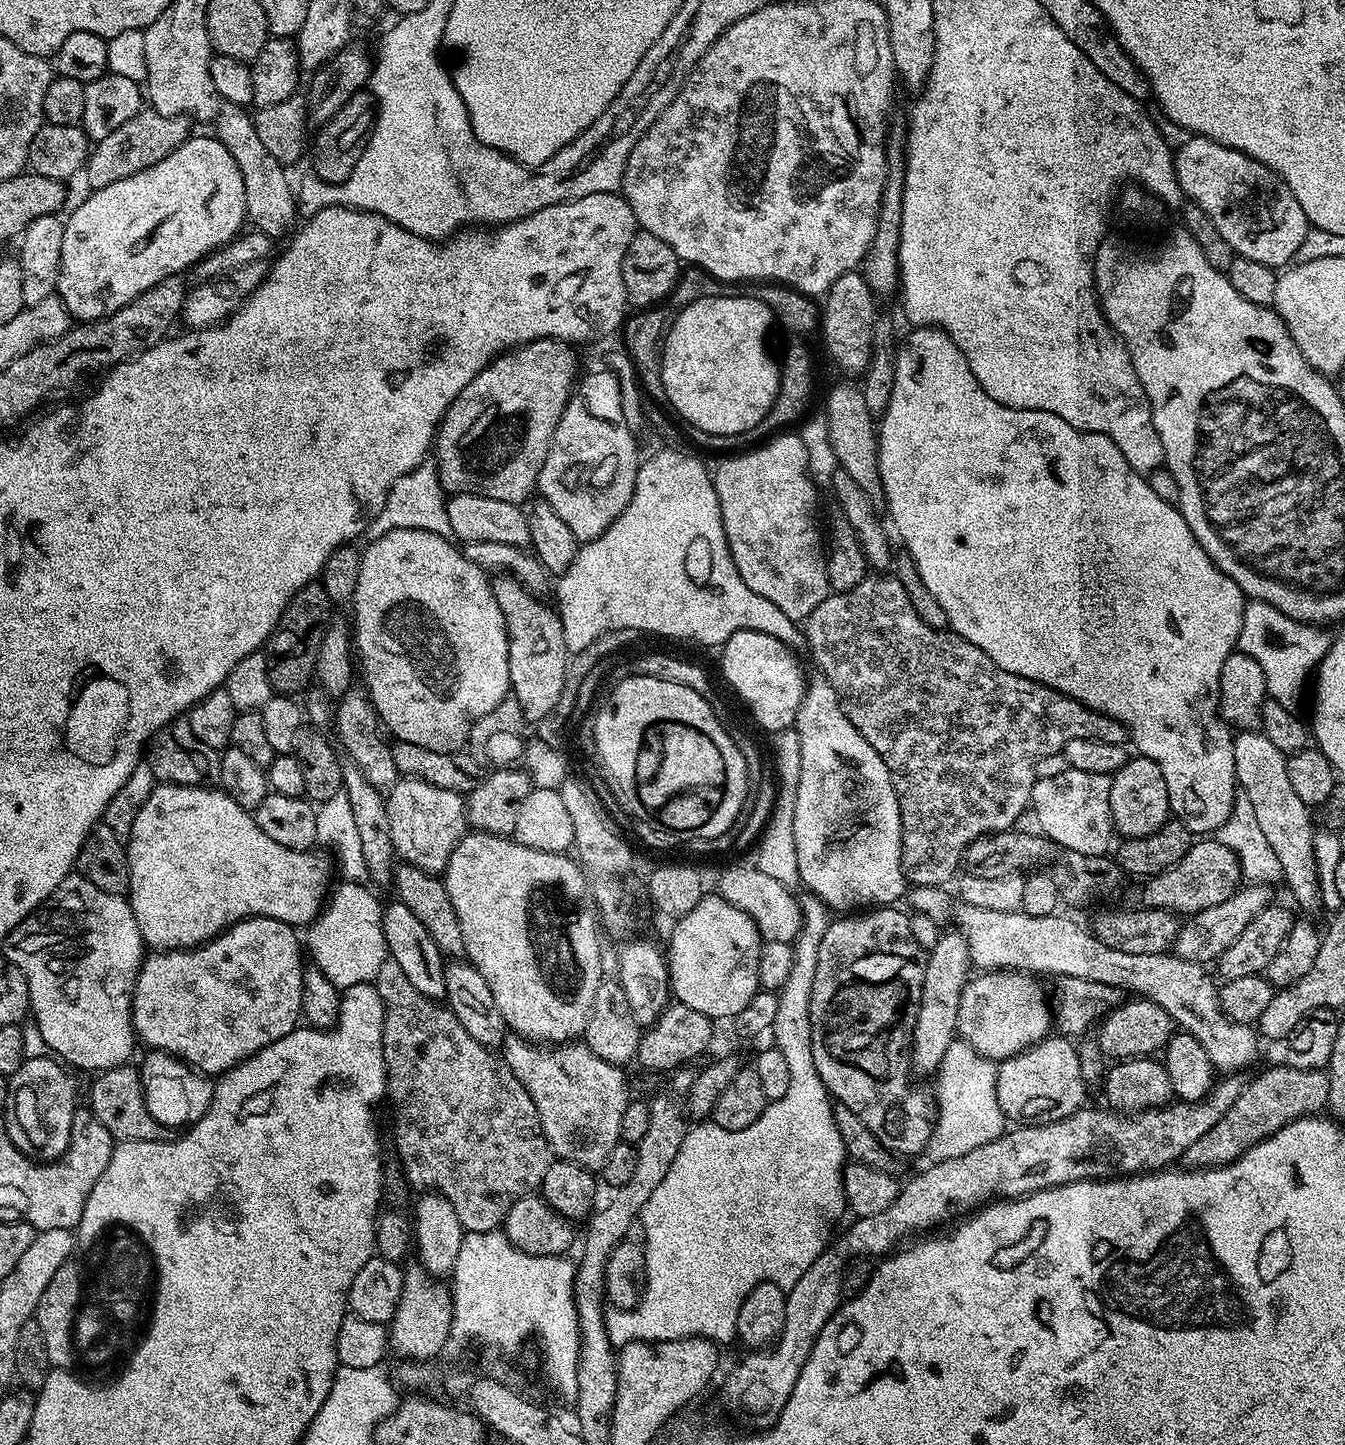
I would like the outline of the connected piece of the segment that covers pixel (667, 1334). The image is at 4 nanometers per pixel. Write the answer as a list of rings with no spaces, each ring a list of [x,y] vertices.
[[[815,919],[801,923],[800,933],[791,943],[790,978],[778,993],[778,1014],[774,1014],[770,1029],[770,1036],[776,1039],[774,1047],[782,1050],[790,1069],[786,1094],[766,1105],[758,1122],[746,1126],[746,1130],[722,1130],[722,1126],[711,1122],[696,1122],[689,1127],[670,1170],[666,1170],[666,1178],[650,1194],[638,1217],[644,1225],[646,1283],[635,1308],[612,1310],[605,1315],[613,1346],[636,1340],[661,1344],[688,1336],[702,1336],[720,1346],[735,1341],[738,1310],[742,1310],[742,1302],[746,1302],[754,1286],[776,1284],[787,1294],[825,1252],[828,1211],[835,1206],[836,1196],[838,1200],[846,1153],[838,1126],[834,1126],[833,1101],[814,1066],[810,1038],[810,990],[814,990],[820,933]]]

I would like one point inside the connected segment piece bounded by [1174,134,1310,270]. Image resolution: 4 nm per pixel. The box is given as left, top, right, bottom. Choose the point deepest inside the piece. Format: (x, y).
(1253, 209)

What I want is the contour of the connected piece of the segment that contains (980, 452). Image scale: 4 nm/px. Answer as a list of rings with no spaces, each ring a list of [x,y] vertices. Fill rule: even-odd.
[[[916,326],[911,331],[912,333],[905,340],[903,337],[902,343],[896,349],[894,390],[890,390],[890,402],[886,406],[884,415],[879,417],[878,420],[878,439],[880,441],[878,470],[882,478],[884,504],[886,509],[888,508],[889,517],[887,516],[887,519],[890,524],[890,519],[892,519],[893,525],[891,524],[891,527],[894,532],[894,527],[896,527],[896,532],[900,535],[901,542],[904,543],[901,544],[903,551],[908,552],[910,558],[914,558],[914,566],[918,566],[918,574],[922,574],[922,582],[926,582],[926,590],[930,590],[930,594],[934,594],[934,598],[938,598],[942,610],[946,610],[948,628],[958,633],[962,638],[966,638],[966,642],[974,642],[974,646],[978,646],[978,650],[982,650],[982,654],[994,658],[994,662],[998,662],[998,666],[1002,666],[1002,670],[1010,670],[1010,674],[1018,674],[1022,678],[1030,678],[1034,682],[1045,684],[1048,688],[1058,690],[1063,696],[1074,698],[1088,708],[1098,710],[1102,714],[1125,724],[1128,728],[1131,743],[1136,743],[1135,751],[1139,755],[1158,762],[1158,766],[1162,770],[1162,778],[1166,778],[1168,807],[1171,815],[1175,819],[1181,820],[1188,827],[1188,831],[1193,834],[1215,833],[1216,829],[1222,827],[1226,822],[1226,818],[1230,818],[1238,791],[1236,771],[1234,770],[1234,746],[1232,745],[1234,732],[1220,717],[1220,675],[1222,674],[1222,662],[1226,662],[1226,658],[1237,647],[1240,638],[1242,614],[1246,603],[1243,590],[1238,586],[1238,582],[1234,582],[1234,578],[1227,576],[1213,562],[1210,554],[1206,554],[1206,550],[1202,550],[1198,538],[1194,538],[1194,534],[1190,530],[1186,518],[1180,513],[1179,507],[1176,504],[1162,502],[1162,498],[1158,498],[1158,494],[1154,494],[1154,490],[1150,490],[1147,479],[1141,473],[1132,469],[1130,462],[1126,462],[1126,458],[1122,458],[1122,450],[1118,450],[1118,446],[1114,446],[1114,442],[1110,442],[1110,438],[1106,438],[1106,434],[1078,430],[1074,426],[1070,426],[1070,422],[1062,422],[1062,418],[1058,418],[1058,414],[1050,414],[1033,408],[1011,408],[1002,402],[994,402],[994,398],[990,398],[990,394],[986,394],[986,390],[982,390],[982,386],[978,386],[978,378],[974,378],[974,370],[970,370],[962,350],[958,350],[958,346],[954,346],[952,339],[942,329]]]

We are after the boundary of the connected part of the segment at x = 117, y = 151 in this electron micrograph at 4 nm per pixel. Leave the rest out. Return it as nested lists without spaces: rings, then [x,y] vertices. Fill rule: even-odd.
[[[141,110],[130,122],[122,122],[114,134],[106,134],[106,138],[95,141],[89,151],[86,173],[88,172],[88,188],[95,190],[102,186],[110,186],[110,182],[122,182],[122,178],[130,178],[130,174],[138,174],[138,170],[146,170],[146,166],[154,166],[154,162],[162,162],[169,152],[190,135],[189,117],[163,116],[151,110]]]

